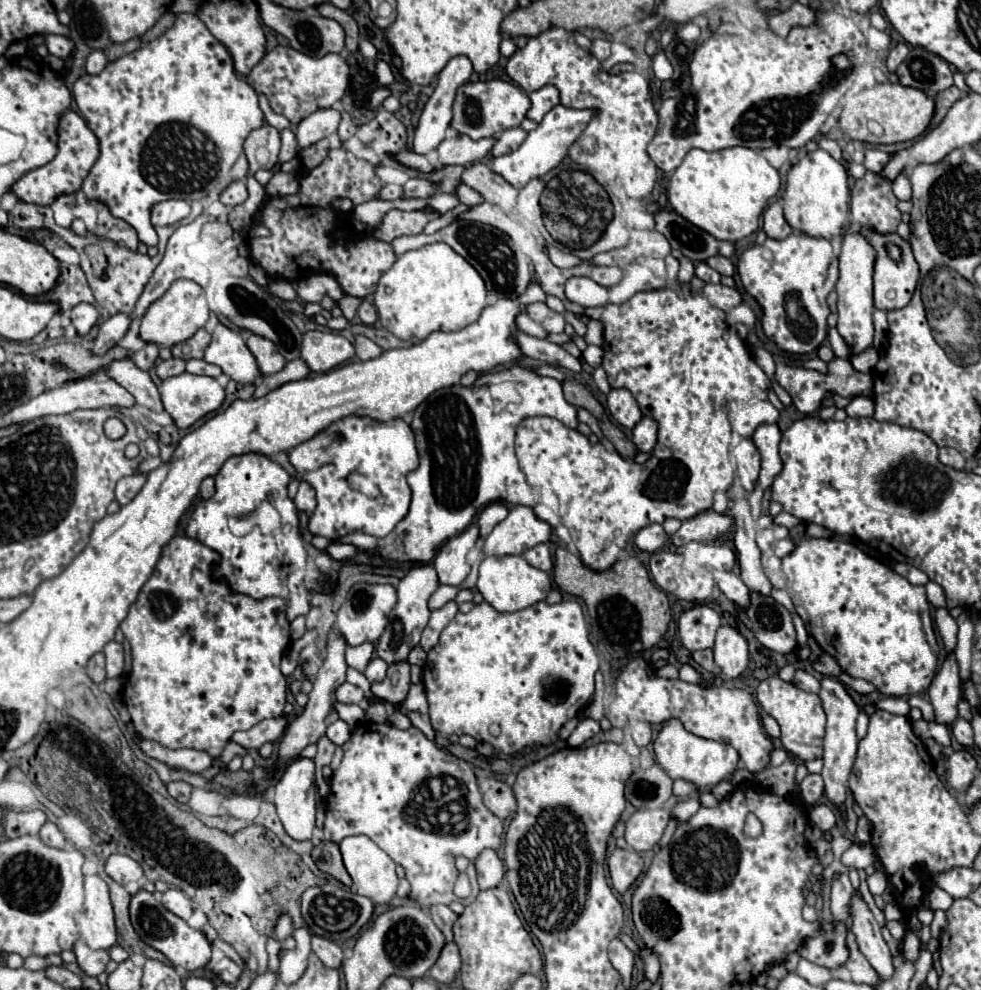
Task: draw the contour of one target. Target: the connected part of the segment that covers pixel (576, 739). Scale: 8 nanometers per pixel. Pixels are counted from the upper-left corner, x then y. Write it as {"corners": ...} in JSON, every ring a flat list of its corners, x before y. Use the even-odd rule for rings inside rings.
{"corners":[[582,719,582,721,578,723,578,727,574,729,574,733,568,737,568,745,570,745,570,747,578,747,578,745,582,745,584,741,592,739,598,731,600,731,598,721,594,721,594,719]]}

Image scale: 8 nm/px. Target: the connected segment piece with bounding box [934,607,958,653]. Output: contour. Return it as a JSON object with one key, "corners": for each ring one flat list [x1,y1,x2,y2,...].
{"corners":[[942,607,936,609,934,619,936,619,938,633,940,633,942,641,944,641,946,651,948,651,948,653,954,651,954,645,956,645,956,633,958,633,958,625,956,625,956,621,950,617,948,609,942,609]]}

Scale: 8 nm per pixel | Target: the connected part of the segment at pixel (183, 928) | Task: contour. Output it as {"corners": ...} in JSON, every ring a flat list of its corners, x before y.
{"corners":[[138,891,130,903,130,919,132,919,132,925,134,925,136,933,140,935,140,939,144,943,148,943,150,947,158,949,160,953,164,953,164,957,174,967,182,967,186,971,200,971,200,969,208,967,210,957,212,957,212,947,210,947,206,935,202,931,188,927,186,921,182,921,180,917,170,913,156,899,156,895,152,895,148,891]]}

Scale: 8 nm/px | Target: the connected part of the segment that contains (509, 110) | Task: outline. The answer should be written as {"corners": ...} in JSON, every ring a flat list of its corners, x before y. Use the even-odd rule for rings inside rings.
{"corners":[[492,79,492,81,476,81,476,83,464,83,456,91,454,107,452,107,452,127,460,135,468,135,470,139,482,139,482,137,494,137,498,131,520,127,522,119,526,117,526,111,530,109,528,95,506,81]]}

